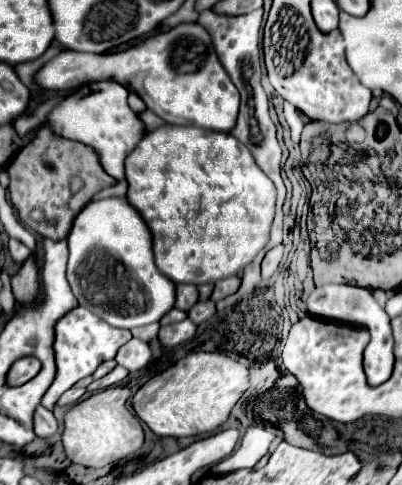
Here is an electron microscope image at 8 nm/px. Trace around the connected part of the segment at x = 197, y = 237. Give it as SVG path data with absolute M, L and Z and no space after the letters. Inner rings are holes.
M165 124L143 136L143 142L127 156L127 200L139 210L153 234L157 268L175 284L207 284L239 274L267 246L275 216L277 190L259 170L247 146L231 134L197 126Z

